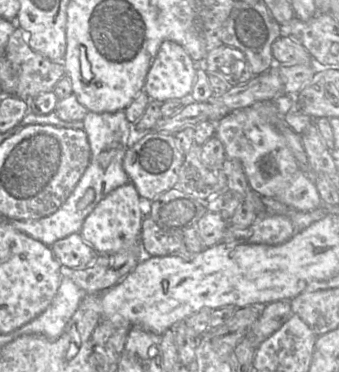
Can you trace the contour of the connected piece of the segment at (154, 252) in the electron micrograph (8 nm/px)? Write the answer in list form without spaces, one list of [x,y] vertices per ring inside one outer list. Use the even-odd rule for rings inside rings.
[[[144,216],[141,242],[146,256],[171,255],[180,248],[182,238],[183,232],[164,231],[149,216]]]

